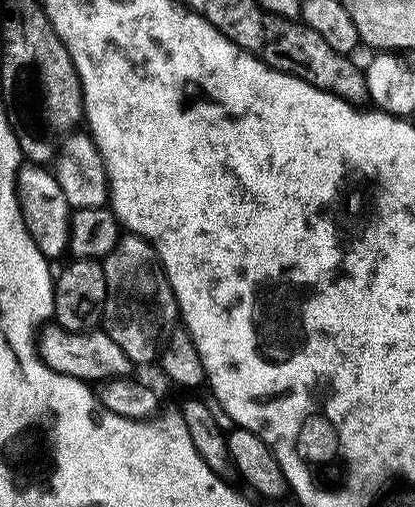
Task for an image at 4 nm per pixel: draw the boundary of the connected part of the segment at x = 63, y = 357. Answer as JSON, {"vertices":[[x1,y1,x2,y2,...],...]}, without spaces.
{"vertices":[[47,322,36,335,39,359,43,359,52,370,83,381,121,379,129,376,132,364,124,349,116,345,116,341,112,341,112,337,105,329,94,330,70,331,67,327,59,327,57,322]]}

